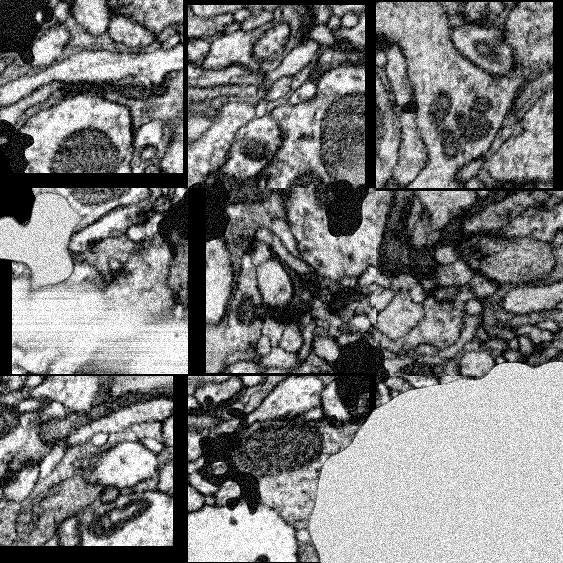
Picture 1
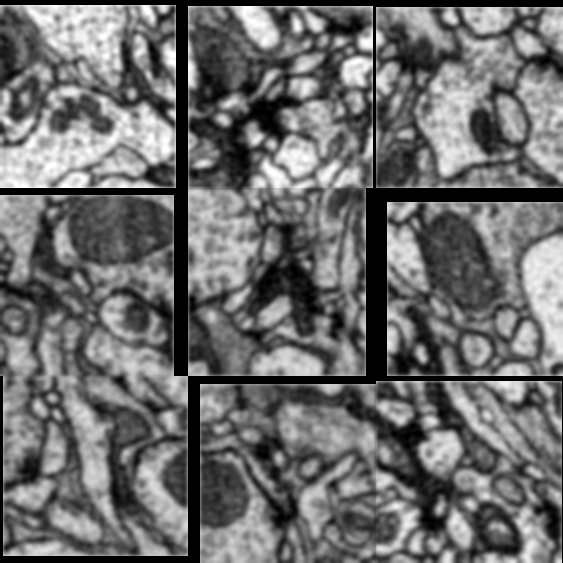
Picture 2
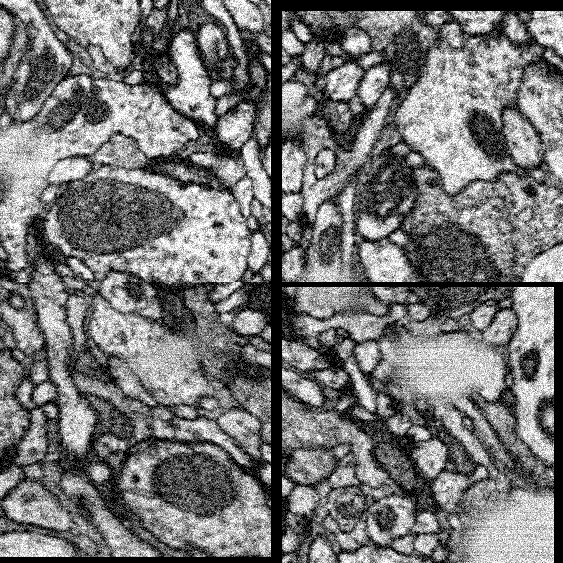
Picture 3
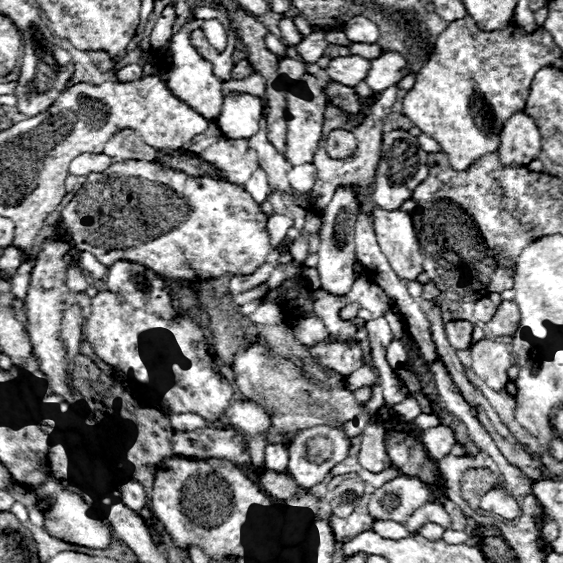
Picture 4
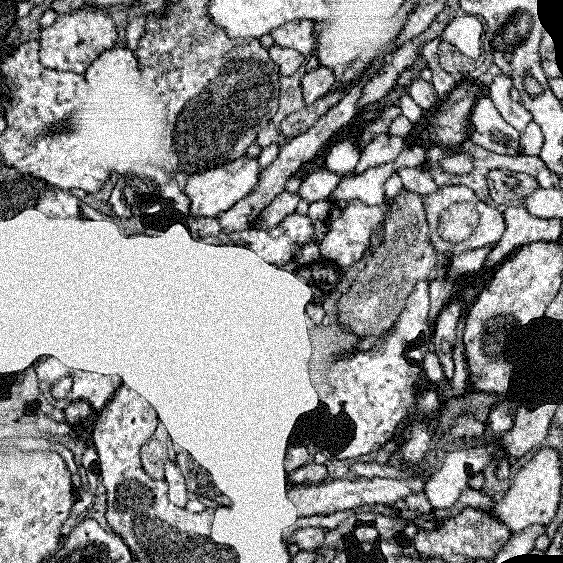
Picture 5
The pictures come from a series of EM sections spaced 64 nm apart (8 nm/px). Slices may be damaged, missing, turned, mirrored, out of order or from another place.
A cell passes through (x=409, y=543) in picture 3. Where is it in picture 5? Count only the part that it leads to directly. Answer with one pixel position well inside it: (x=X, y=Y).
(x=531, y=140)

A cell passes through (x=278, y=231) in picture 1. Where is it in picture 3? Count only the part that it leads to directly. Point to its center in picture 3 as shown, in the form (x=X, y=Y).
(x=219, y=292)

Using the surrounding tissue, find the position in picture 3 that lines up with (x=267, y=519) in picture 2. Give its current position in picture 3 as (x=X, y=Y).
(x=260, y=506)

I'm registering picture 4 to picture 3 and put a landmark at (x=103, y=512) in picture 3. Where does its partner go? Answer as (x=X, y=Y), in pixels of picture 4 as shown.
(x=139, y=535)

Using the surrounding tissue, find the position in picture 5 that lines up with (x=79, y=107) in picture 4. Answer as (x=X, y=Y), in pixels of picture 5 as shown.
(x=126, y=512)

